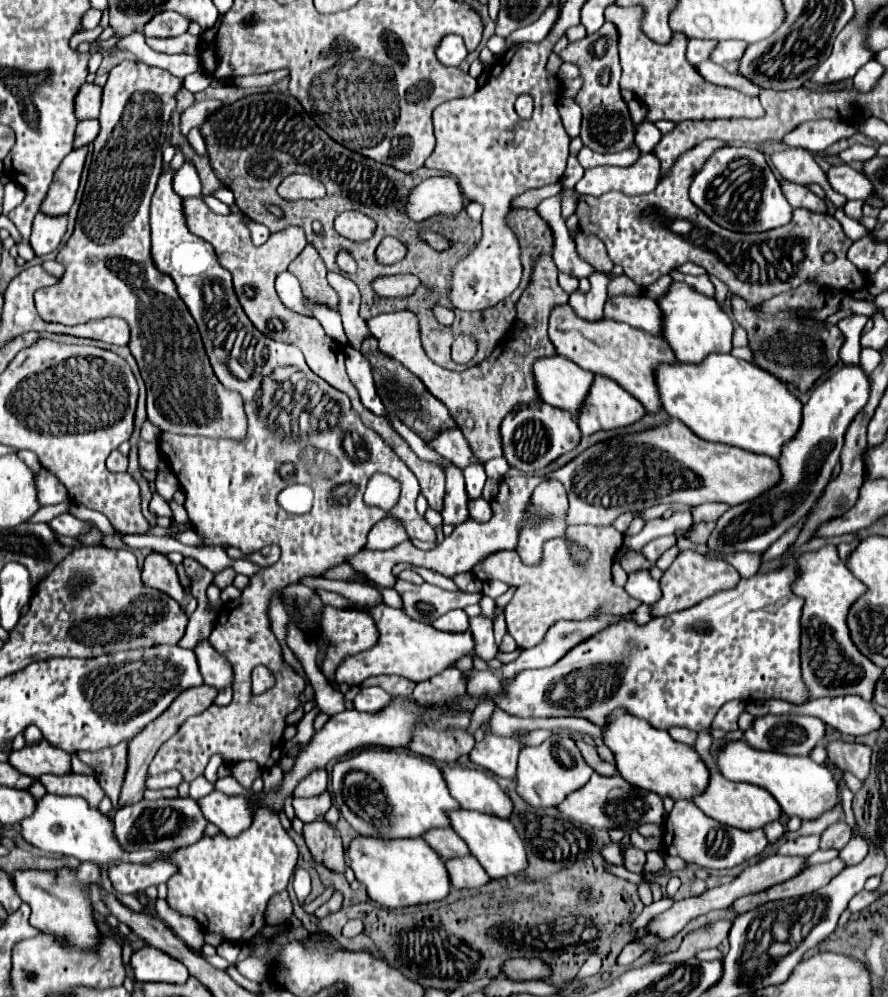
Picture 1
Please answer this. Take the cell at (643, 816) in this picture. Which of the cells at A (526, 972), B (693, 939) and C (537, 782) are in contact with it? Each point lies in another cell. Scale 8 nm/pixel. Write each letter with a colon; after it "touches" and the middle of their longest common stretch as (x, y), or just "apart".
A: apart
B: apart
C: touches (576, 789)

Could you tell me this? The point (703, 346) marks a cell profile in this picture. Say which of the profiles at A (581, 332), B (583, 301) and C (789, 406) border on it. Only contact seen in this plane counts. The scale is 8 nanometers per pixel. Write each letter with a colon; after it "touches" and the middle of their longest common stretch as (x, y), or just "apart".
A: touches (669, 347)
B: apart
C: touches (704, 359)

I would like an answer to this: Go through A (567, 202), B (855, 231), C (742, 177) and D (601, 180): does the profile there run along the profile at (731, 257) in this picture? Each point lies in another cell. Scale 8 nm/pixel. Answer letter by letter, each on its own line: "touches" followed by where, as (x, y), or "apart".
A: touches (576, 202)
B: touches (843, 228)
C: touches (712, 219)
D: touches (618, 191)

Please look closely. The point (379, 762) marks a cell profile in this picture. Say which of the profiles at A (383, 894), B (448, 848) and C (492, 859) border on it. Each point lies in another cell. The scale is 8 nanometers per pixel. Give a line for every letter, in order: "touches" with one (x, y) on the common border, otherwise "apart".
A: touches (388, 838)
B: touches (435, 828)
C: touches (447, 814)

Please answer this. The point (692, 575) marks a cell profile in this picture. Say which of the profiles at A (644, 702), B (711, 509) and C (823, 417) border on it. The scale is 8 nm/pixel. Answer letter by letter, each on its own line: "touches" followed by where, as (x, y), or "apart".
A: touches (699, 602)
B: apart
C: touches (714, 558)

